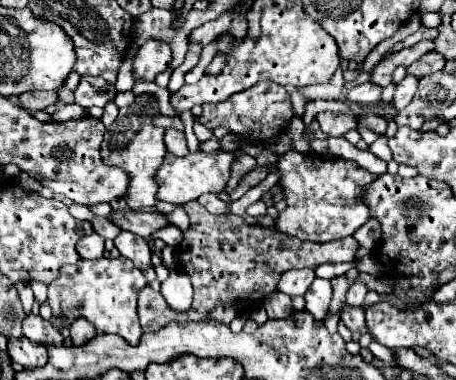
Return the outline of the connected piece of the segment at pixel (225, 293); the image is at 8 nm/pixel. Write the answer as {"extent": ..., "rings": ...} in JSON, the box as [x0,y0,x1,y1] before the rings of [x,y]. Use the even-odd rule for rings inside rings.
{"extent":[138,201,358,331],"rings":[[[196,201],[186,203],[184,209],[190,217],[190,227],[184,231],[182,245],[176,247],[176,253],[182,271],[190,275],[194,303],[188,313],[176,313],[164,303],[162,295],[150,295],[150,289],[142,289],[138,295],[138,315],[144,331],[158,331],[170,321],[220,321],[228,325],[234,319],[232,309],[238,309],[238,301],[262,301],[276,291],[276,283],[284,271],[302,269],[302,265],[312,265],[312,269],[316,269],[322,263],[352,261],[358,249],[354,237],[344,237],[330,243],[314,243],[268,227],[248,227],[236,215],[212,215]]]}

